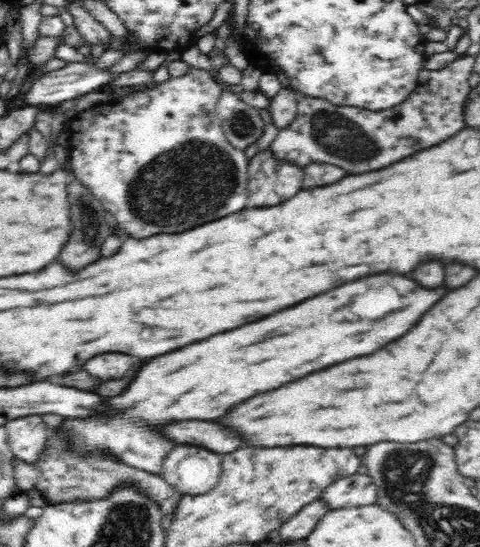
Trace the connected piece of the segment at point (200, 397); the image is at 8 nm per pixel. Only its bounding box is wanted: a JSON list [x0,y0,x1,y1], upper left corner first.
[51,274,444,475]

